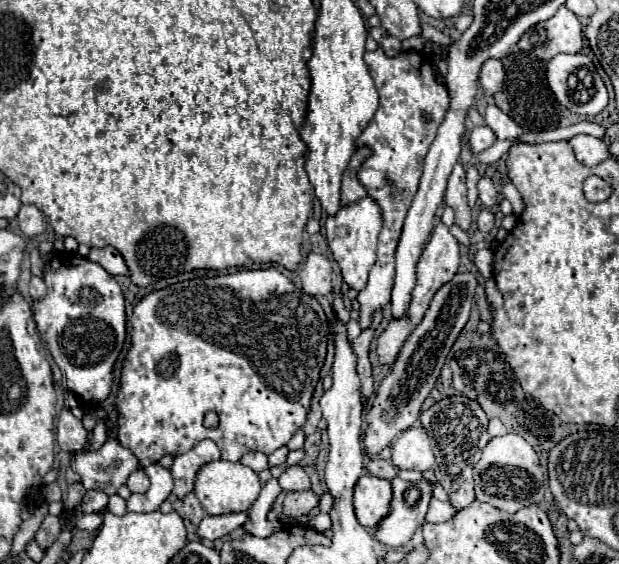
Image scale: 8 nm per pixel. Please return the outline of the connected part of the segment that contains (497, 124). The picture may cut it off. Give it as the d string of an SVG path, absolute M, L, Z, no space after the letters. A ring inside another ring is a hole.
M488 105L486 107L486 125L496 133L496 137L500 141L504 139L514 139L514 137L520 137L522 133L526 133L522 127L518 127L508 115L504 115L496 105Z

